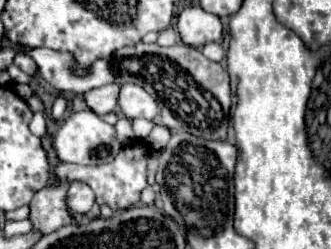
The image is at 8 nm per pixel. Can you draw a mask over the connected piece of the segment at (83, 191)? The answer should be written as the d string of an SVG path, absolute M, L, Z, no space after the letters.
M72 183L66 195L66 205L74 215L84 215L94 205L94 193L86 183Z

